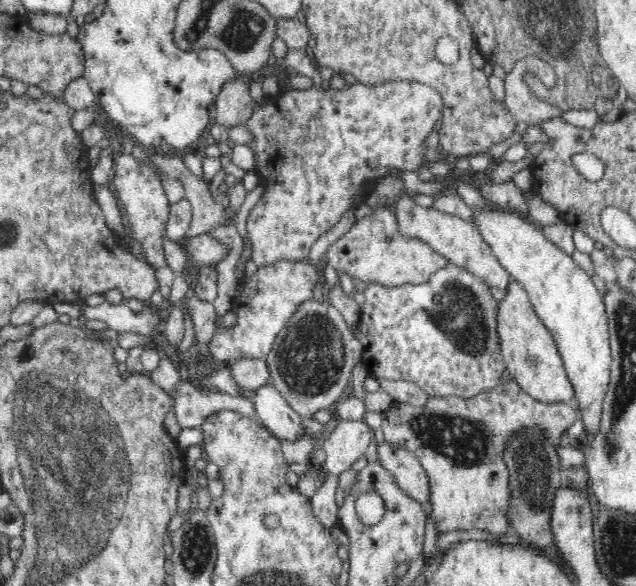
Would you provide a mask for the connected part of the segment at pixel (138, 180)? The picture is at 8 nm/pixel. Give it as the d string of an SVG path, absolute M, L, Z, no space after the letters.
M131 154L119 156L113 164L110 181L116 186L118 200L124 204L128 216L128 236L136 240L144 248L146 264L155 267L168 266L164 257L164 247L162 239L165 234L165 222L167 219L167 208L170 206L169 200L163 191L163 186L159 181L156 171L152 167L143 164Z

